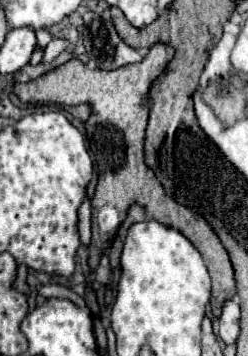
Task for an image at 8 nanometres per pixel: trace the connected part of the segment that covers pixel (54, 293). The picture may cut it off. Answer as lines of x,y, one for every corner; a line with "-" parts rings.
43,285
39,287
39,293
43,297
59,297
59,299
69,299
75,305
85,305
85,301
77,293
73,293
69,287
63,287
63,285

